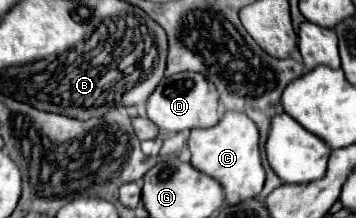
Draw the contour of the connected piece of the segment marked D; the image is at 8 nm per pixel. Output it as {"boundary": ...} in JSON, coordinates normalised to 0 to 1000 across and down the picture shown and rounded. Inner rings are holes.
{"boundary":[[[506,330],[461,358],[410,468],[410,532],[461,606],[511,606],[539,587],[590,587],[618,550],[612,413],[562,330]]]}

